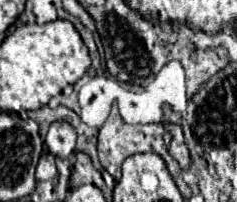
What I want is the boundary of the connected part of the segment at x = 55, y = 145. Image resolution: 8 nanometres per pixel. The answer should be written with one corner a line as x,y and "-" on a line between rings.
53,122
45,136
45,144
49,152
57,158
69,158
75,148
75,140
77,140
75,128
67,122

